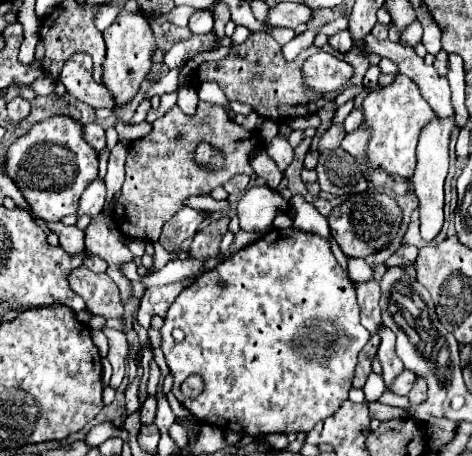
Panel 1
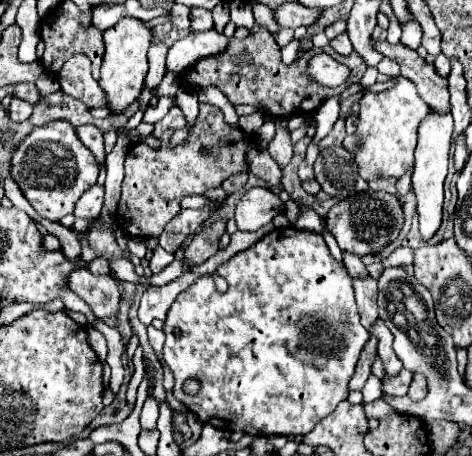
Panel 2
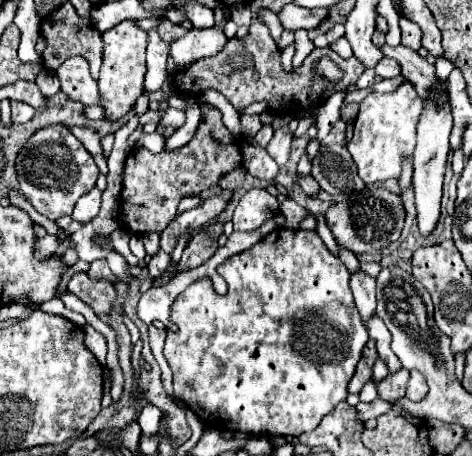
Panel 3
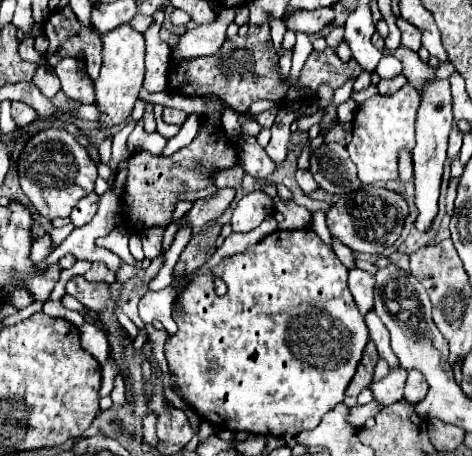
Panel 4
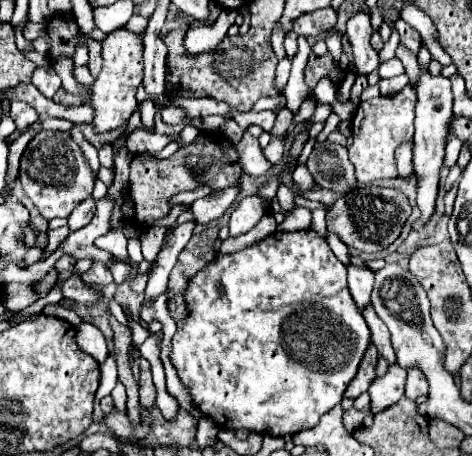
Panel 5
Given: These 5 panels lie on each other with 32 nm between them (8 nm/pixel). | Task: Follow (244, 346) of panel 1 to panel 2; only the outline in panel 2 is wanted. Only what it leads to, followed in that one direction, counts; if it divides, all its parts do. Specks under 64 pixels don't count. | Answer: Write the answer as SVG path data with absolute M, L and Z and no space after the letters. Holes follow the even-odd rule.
M276 228L268 232L256 244L220 264L216 272L228 282L224 294L216 290L212 276L202 276L194 286L180 292L168 310L162 328L166 336L162 356L174 374L174 396L196 414L200 422L220 430L246 432L250 436L308 434L348 398L348 382L354 376L358 354L370 338L370 332L360 326L360 314L352 296L352 278L346 268L332 258L320 234L296 228ZM174 328L182 332L182 338L174 338ZM303 341L304 360L298 356L298 347ZM192 376L202 384L196 396L182 390L186 378Z

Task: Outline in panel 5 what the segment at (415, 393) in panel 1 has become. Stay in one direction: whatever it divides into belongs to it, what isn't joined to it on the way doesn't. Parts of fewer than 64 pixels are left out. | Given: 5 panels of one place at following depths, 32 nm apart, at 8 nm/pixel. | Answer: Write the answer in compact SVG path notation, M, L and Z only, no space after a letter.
M418 368L408 370L408 380L406 380L406 398L418 400L420 396L428 394L428 382L426 376Z

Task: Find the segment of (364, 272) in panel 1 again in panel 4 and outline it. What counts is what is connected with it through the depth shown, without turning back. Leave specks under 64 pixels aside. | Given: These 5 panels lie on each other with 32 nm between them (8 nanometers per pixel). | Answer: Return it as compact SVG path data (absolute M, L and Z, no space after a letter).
M334 238L334 252L336 252L336 256L346 264L346 268L354 268L354 266L356 266L356 264L354 264L354 254L352 254L352 250L346 248L344 244L340 244L336 238Z

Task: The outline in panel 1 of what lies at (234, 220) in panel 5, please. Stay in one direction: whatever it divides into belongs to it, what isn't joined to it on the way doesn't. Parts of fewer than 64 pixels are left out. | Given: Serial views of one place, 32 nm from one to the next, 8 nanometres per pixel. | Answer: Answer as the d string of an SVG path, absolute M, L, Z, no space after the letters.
M268 186L248 188L238 202L240 228L246 232L268 232L278 214L290 210L290 202Z

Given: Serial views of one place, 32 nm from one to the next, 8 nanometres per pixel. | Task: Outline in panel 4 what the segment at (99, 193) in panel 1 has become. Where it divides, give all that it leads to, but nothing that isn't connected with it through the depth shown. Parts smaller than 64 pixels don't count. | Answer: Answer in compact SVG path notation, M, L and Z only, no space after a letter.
M90 192L88 196L84 196L84 200L80 200L78 206L74 208L74 212L70 214L72 224L76 224L76 226L88 224L98 210L98 202L100 202L100 196L96 192Z

